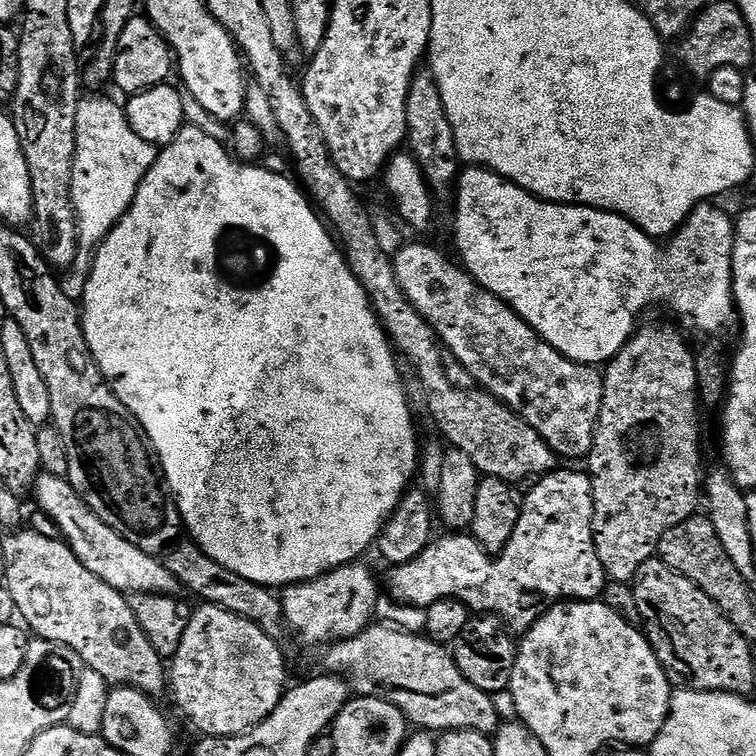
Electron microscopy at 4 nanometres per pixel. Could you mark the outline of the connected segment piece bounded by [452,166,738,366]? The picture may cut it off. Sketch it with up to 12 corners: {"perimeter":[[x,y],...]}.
{"perimeter":[[487,168],[454,189],[464,271],[547,344],[607,365],[651,304],[737,327],[736,226],[664,249]]}

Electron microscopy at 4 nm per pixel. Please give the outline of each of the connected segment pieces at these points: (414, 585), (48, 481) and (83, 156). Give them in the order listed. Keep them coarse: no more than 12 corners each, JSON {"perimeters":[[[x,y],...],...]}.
{"perimeters":[[[587,471],[537,479],[510,542],[437,535],[387,599],[457,600],[523,634],[606,577]],[[37,476],[38,508],[82,566],[119,592],[176,596],[163,559],[106,526],[68,479]],[[81,99],[72,201],[71,300],[134,202],[157,145],[108,140],[108,104]]]}

